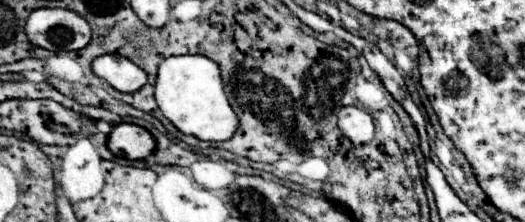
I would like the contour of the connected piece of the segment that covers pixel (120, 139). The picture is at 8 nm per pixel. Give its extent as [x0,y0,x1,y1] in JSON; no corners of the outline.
[108,124,154,160]

